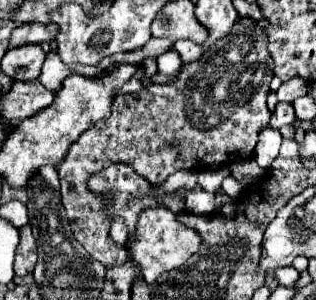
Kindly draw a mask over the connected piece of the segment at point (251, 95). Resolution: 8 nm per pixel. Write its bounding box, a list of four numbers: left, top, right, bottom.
[58,19,274,269]

